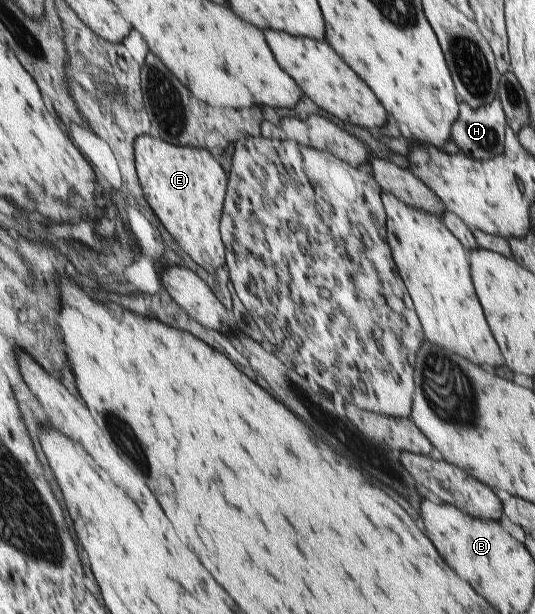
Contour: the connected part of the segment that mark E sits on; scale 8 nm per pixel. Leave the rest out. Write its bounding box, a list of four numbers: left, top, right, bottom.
[133,135,226,274]

